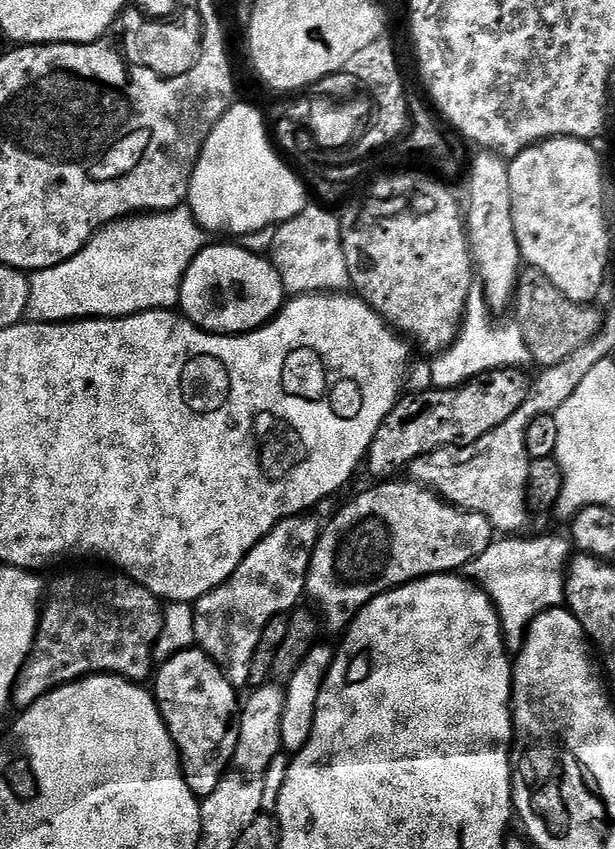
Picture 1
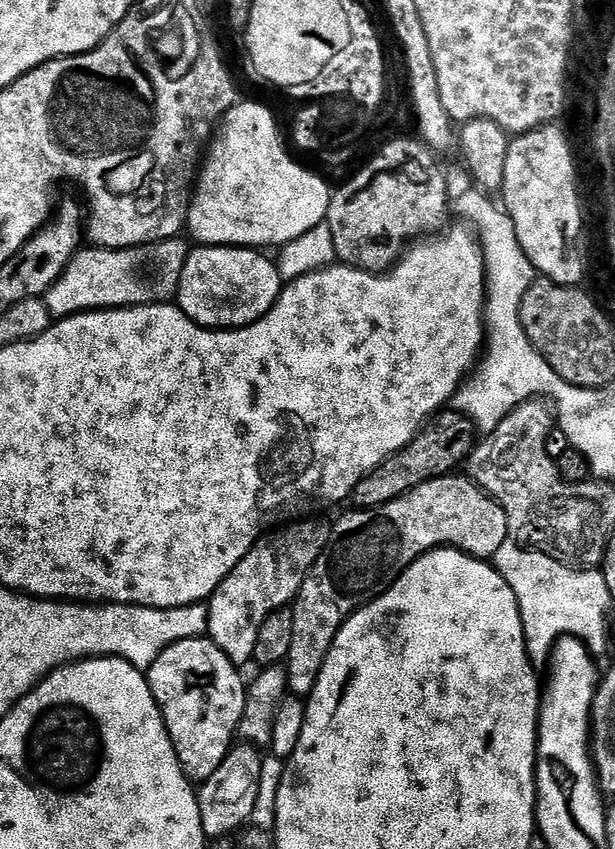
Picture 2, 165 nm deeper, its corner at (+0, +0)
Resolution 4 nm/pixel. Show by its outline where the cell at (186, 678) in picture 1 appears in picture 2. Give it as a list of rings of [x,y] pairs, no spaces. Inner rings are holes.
[[[210,638],[178,642],[147,669],[148,685],[160,708],[178,762],[193,782],[208,780],[210,774],[222,766],[237,739],[248,693],[240,672]]]

